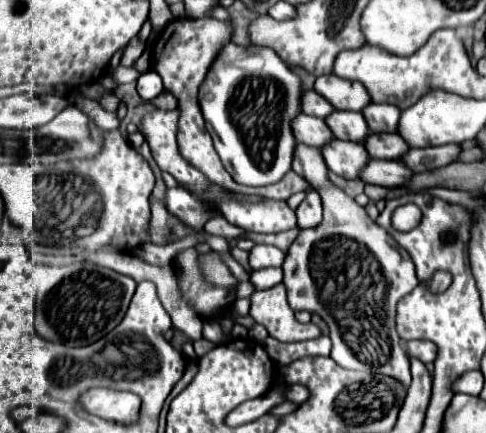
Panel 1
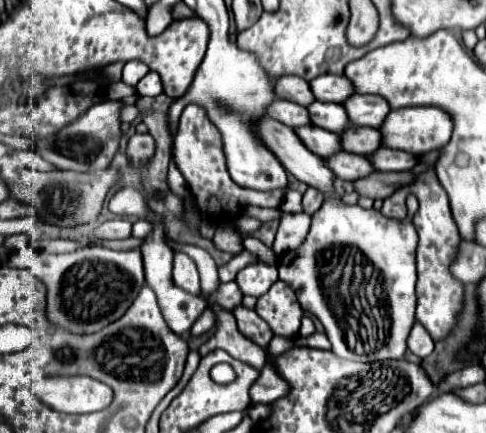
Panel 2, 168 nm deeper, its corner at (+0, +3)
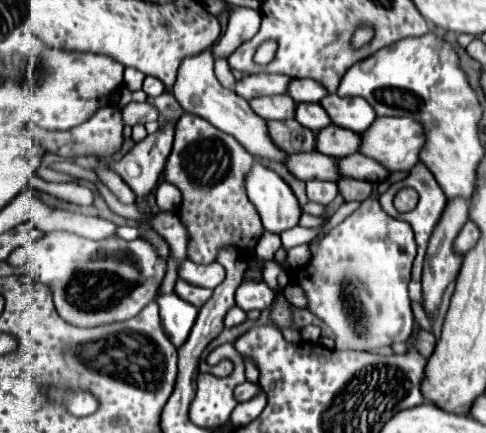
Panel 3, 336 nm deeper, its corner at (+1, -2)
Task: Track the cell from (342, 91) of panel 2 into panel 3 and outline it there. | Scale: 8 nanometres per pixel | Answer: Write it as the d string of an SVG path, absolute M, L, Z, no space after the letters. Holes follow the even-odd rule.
M292 80L288 94L294 98L294 102L320 102L324 96L328 96L328 90L314 80Z

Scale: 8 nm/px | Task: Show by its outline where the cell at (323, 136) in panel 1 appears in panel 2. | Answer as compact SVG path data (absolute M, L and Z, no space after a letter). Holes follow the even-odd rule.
M275 99L269 107L267 107L267 115L285 123L287 127L301 127L301 125L309 125L309 113L305 107L297 105L297 103L289 103L287 99Z

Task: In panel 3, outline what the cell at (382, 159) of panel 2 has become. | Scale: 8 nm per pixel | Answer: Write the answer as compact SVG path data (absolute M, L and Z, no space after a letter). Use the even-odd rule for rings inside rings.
M360 152L340 158L340 174L368 180L368 182L384 182L390 176L390 172L380 162L376 162L374 158L368 158Z

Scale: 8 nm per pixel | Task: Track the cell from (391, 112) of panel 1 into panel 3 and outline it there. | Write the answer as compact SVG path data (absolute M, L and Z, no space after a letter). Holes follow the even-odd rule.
M330 94L320 106L324 106L334 124L358 134L366 132L376 120L376 112L372 112L372 106L364 98L340 98L338 94Z

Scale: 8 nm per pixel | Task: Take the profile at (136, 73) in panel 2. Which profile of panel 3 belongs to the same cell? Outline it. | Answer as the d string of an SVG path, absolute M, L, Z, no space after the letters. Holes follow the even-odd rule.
M126 68L124 70L124 84L126 88L130 90L140 90L142 88L142 82L144 82L144 74L134 70L134 68Z

